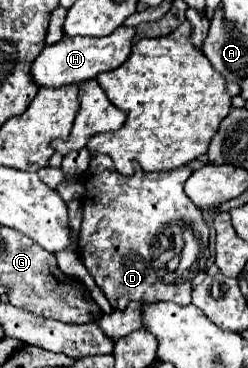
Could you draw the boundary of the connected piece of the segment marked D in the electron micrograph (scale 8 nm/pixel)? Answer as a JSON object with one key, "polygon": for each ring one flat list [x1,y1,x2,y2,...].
{"polygon":[[93,153,89,161,89,169,77,177,77,181,85,187,85,195,81,197,83,221,81,221,81,231,79,231,79,255,89,275,95,279,97,287,105,293,113,309,125,309,127,303,131,301,143,301,143,303,173,301,177,305,189,305,191,303,191,283,189,281,173,283,173,285,163,283,157,271,153,269,153,259,155,259,157,233,161,233,161,229,169,225,182,225,200,232,198,241,202,247,208,248,210,228,205,225,201,209,195,203,191,203,191,199,183,191,183,185,191,177,193,169,189,165,183,165,175,171,157,171,157,173,145,173,137,169,135,175,125,177,125,175,119,175,115,167,99,167,97,171,91,173,91,163,111,163,111,159,103,153]]}

